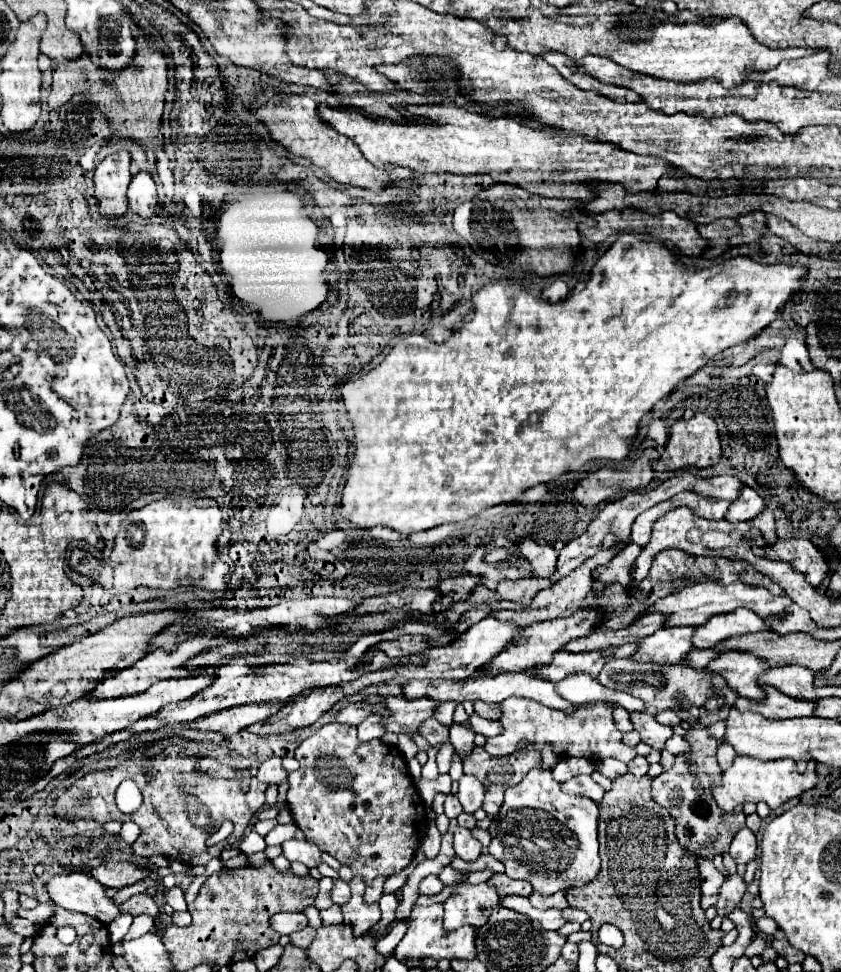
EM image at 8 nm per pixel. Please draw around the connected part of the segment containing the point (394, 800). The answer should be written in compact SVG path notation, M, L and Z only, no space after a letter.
M328 723L298 745L296 759L300 761L300 769L288 775L290 789L286 801L294 823L304 831L308 841L348 865L354 875L362 877L366 883L378 875L400 873L414 861L416 849L422 841L422 825L426 829L426 811L398 747L388 747L380 739L362 743L356 737L356 727Z

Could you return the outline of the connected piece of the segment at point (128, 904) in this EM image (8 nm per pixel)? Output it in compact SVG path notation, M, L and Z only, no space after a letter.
M146 893L134 895L128 901L124 901L120 905L120 911L122 913L130 913L130 915L142 915L142 913L146 913L146 915L150 915L154 919L158 917L158 907L156 907L154 899L150 895L146 895Z

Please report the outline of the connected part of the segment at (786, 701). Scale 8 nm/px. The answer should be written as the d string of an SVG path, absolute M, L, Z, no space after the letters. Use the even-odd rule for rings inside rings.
M764 687L766 701L750 701L744 697L738 697L736 709L740 711L756 711L768 719L794 719L794 717L812 717L816 711L814 701L796 701L794 697L788 697L780 693L776 687Z

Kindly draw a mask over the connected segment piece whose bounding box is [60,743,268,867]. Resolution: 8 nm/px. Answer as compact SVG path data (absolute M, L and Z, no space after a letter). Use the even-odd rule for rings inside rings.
M170 743L160 755L148 759L132 757L124 759L118 767L88 771L80 779L76 779L70 787L72 789L76 787L82 793L88 791L90 805L68 809L68 813L60 815L60 819L94 819L98 823L134 821L142 829L138 841L132 843L132 853L136 857L150 859L154 855L162 855L172 861L174 859L184 861L190 867L206 865L212 857L218 857L226 845L234 845L242 839L244 829L248 827L252 815L260 811L266 803L264 791L268 785L252 777L248 791L242 791L242 779L212 779L208 773L200 771L200 761L202 757L188 753L180 745ZM124 779L132 779L144 795L142 807L132 815L122 813L114 803L114 793ZM224 819L230 819L234 823L232 835L226 841L208 847L206 839L218 831Z

